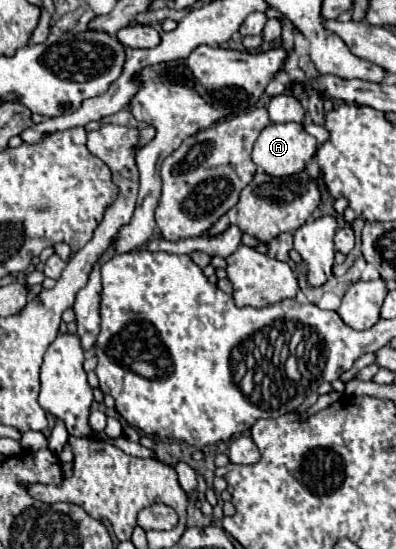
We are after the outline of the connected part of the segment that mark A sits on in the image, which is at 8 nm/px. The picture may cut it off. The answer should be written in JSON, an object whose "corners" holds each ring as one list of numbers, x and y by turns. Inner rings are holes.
{"corners":[[301,123,267,125,255,141,253,163,273,177,295,175,305,169,315,153,317,141]]}

